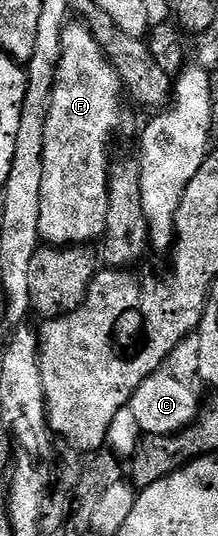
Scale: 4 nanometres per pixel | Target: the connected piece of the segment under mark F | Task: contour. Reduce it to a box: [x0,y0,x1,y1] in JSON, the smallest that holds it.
[39,21,125,247]

